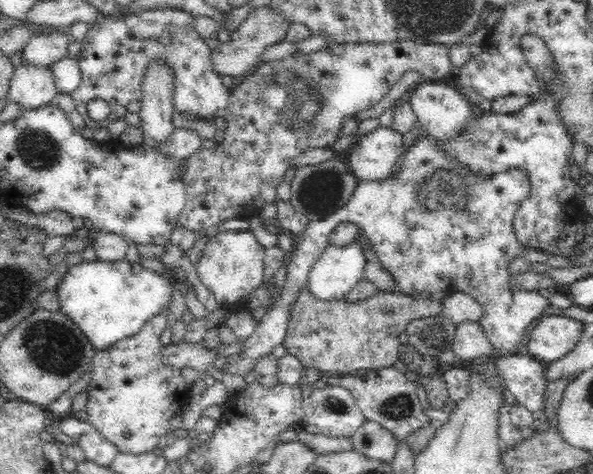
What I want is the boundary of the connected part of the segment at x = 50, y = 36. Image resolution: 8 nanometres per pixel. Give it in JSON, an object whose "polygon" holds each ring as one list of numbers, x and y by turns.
{"polygon":[[62,30,34,34,21,52,22,62,26,64,50,66,62,57,68,56,68,34]]}

